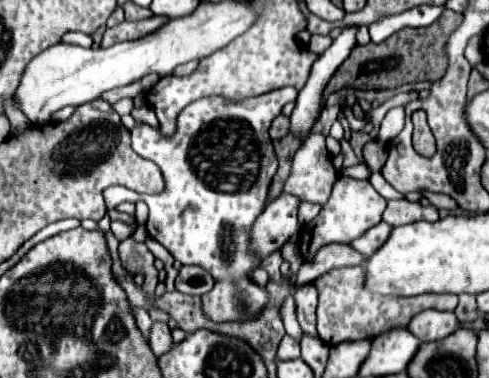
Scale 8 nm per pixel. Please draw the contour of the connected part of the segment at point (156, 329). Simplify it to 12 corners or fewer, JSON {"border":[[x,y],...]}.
{"border":[[155,321],[149,331],[149,345],[157,357],[171,349],[167,323]]}

